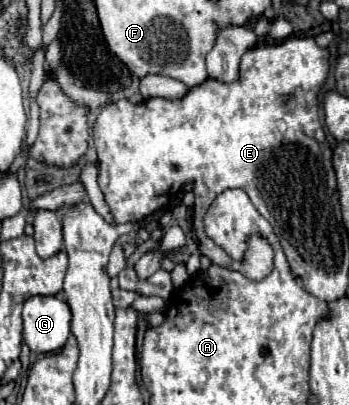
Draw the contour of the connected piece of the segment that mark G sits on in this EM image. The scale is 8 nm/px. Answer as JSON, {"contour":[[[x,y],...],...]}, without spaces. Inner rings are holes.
{"contour":[[[35,295],[23,305],[23,341],[35,353],[63,347],[71,335],[71,311],[63,299]]]}

